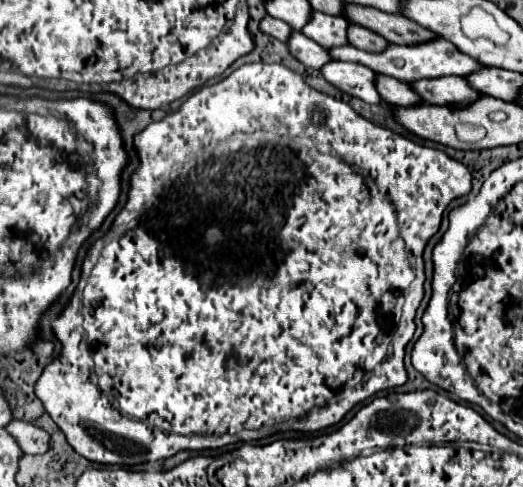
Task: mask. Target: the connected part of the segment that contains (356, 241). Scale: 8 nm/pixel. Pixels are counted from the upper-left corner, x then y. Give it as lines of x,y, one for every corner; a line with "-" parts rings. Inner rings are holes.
244,64
228,78
200,88
176,112
168,114
160,122
152,122
142,132
138,132
138,136
134,136
134,148
140,156
140,166
132,172
132,192
128,192
128,202
104,236
109,239
104,248
104,238
88,248
88,254
82,262
80,284
60,316
52,320
52,332
62,342
62,352
48,366
44,366
34,388
36,396
44,404
44,410
66,434
68,444
80,456
98,464
136,466
144,462
166,460
180,450
210,450
238,441
253,444
270,436
267,435
267,427
262,426
270,428
278,424
277,429
282,432
318,432
338,424
346,412
358,404
358,400
362,402
380,390
406,384
405,348
416,329
414,318
424,296
425,281
424,264
412,264
412,270
408,248
412,248
412,258
416,258
416,252
424,252
428,240
440,228
446,206
472,190
472,176
464,164
446,156
442,150
420,146
402,134
372,124
364,116
356,114
348,104
310,88
302,74
290,70
284,64
-
352,166
360,168
364,176
372,176
376,182
364,178
-
80,292
84,332
80,332

